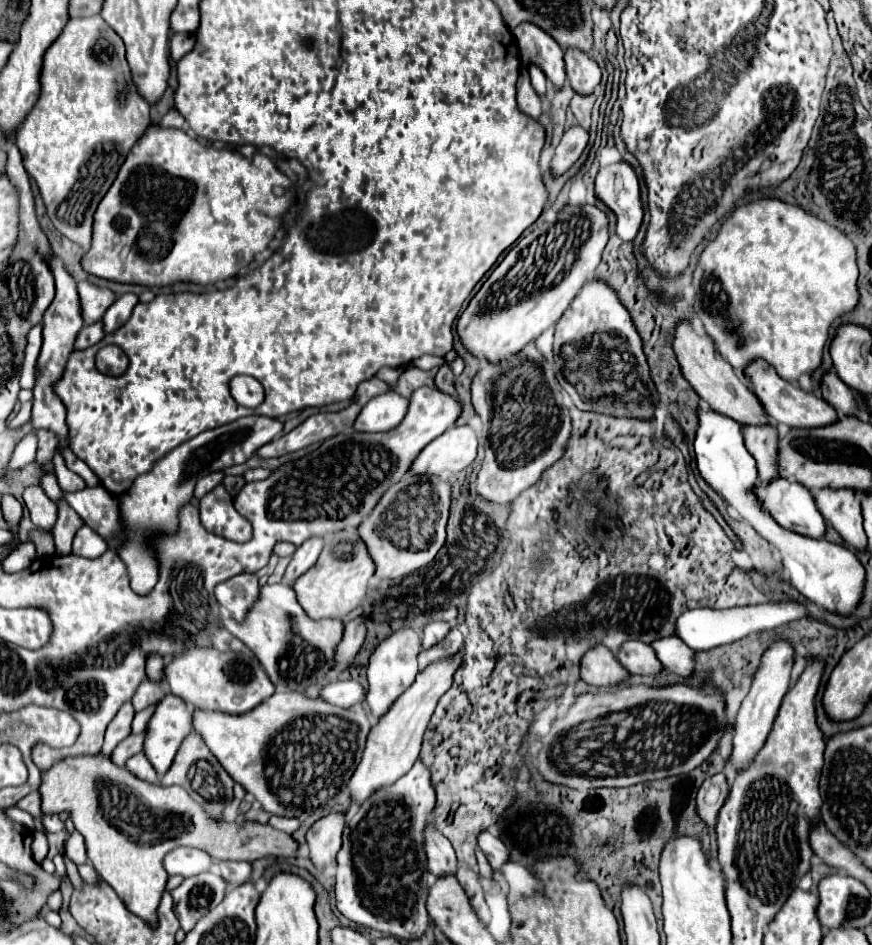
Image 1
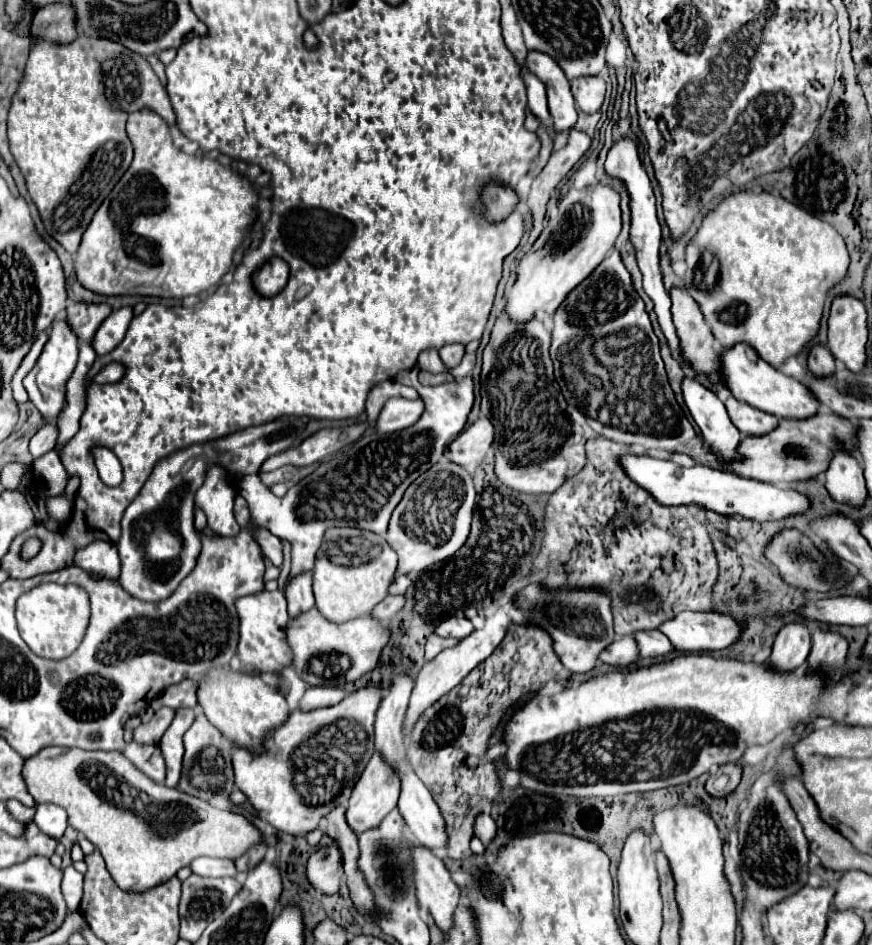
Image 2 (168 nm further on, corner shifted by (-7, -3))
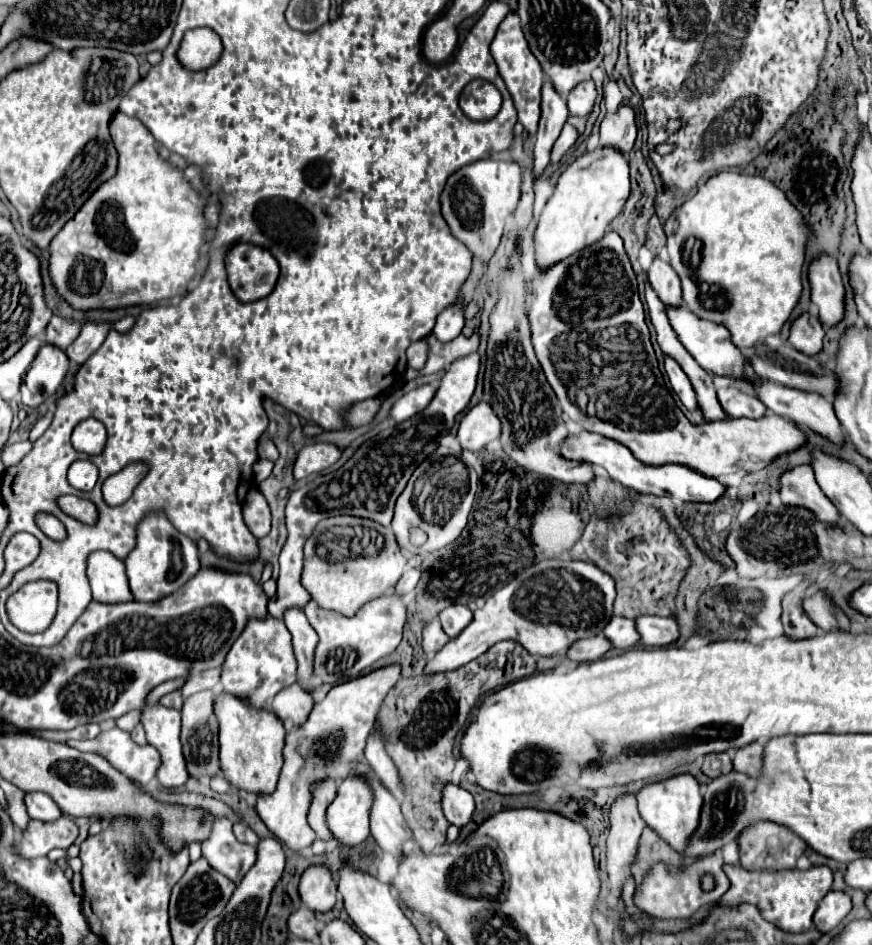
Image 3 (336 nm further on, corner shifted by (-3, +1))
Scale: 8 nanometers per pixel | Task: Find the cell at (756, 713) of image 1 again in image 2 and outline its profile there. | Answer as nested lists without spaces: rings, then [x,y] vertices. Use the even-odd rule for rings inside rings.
[[[804,623],[784,625],[774,641],[768,667],[780,673],[792,673],[806,663],[810,653],[810,631]]]

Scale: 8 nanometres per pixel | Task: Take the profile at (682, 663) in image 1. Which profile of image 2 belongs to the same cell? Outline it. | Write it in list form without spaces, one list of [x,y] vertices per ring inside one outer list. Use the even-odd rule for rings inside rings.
[[[638,631],[634,639],[638,641],[642,657],[664,657],[674,651],[674,645],[662,631]]]

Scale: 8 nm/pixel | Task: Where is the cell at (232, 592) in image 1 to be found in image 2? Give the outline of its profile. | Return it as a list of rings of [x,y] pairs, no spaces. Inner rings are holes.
[[[280,589],[276,591],[260,591],[252,595],[244,595],[236,599],[236,611],[240,619],[240,643],[238,643],[238,653],[240,653],[240,663],[252,665],[260,675],[264,673],[274,673],[282,675],[282,671],[290,665],[292,653],[288,651],[288,645],[284,643],[284,627],[288,621],[288,611],[286,611],[286,599]]]

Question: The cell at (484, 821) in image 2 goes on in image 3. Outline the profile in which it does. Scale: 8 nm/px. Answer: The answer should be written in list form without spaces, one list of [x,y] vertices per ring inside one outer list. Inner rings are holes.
[[[452,783],[444,785],[440,803],[442,803],[442,813],[448,819],[448,823],[454,823],[456,827],[466,825],[474,813],[472,795],[466,789]]]

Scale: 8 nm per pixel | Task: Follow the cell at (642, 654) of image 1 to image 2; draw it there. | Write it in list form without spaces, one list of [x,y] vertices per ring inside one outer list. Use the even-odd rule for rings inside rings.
[[[618,637],[610,647],[606,647],[604,655],[600,657],[602,663],[612,667],[628,667],[640,659],[640,651],[636,647],[634,637]]]

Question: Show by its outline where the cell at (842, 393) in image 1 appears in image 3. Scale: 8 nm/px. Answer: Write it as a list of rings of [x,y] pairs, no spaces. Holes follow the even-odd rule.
[[[802,313],[790,327],[788,343],[792,343],[792,347],[796,347],[802,353],[818,355],[822,351],[822,337],[824,327],[820,319],[812,313]]]

